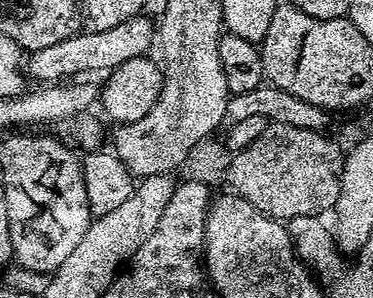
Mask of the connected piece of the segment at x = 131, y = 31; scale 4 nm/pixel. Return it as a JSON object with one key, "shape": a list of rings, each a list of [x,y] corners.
{"shape":[[[139,16],[124,20],[124,24],[116,24],[116,28],[100,30],[89,36],[91,38],[71,36],[60,40],[60,44],[52,44],[52,48],[33,51],[28,58],[29,77],[33,81],[35,78],[34,82],[38,84],[53,84],[89,75],[86,74],[89,70],[115,70],[120,64],[128,64],[128,60],[144,58],[151,53],[150,45],[154,46],[156,42],[156,26],[149,17]]]}

